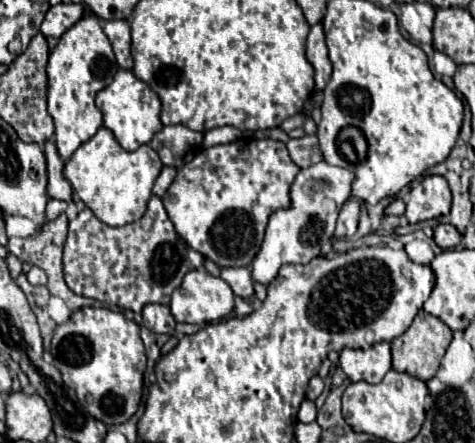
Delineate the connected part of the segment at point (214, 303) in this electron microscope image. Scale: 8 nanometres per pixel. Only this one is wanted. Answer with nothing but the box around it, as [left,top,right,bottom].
[171,268,233,324]

